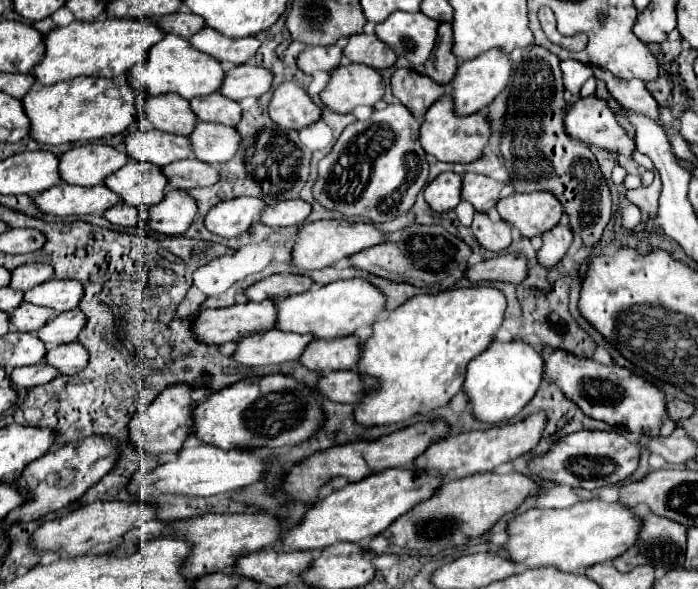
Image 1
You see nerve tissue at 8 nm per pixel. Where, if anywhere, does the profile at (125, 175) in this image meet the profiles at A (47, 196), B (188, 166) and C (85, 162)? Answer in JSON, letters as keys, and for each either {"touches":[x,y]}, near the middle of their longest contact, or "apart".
{"A":{"touches":[113,191]},"B":{"touches":[165,177]},"C":{"touches":[117,170]}}

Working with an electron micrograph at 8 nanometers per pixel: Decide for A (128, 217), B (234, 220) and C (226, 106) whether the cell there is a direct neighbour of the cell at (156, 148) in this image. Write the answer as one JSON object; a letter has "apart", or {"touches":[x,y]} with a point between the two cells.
{"A":"apart","B":"apart","C":"apart"}

